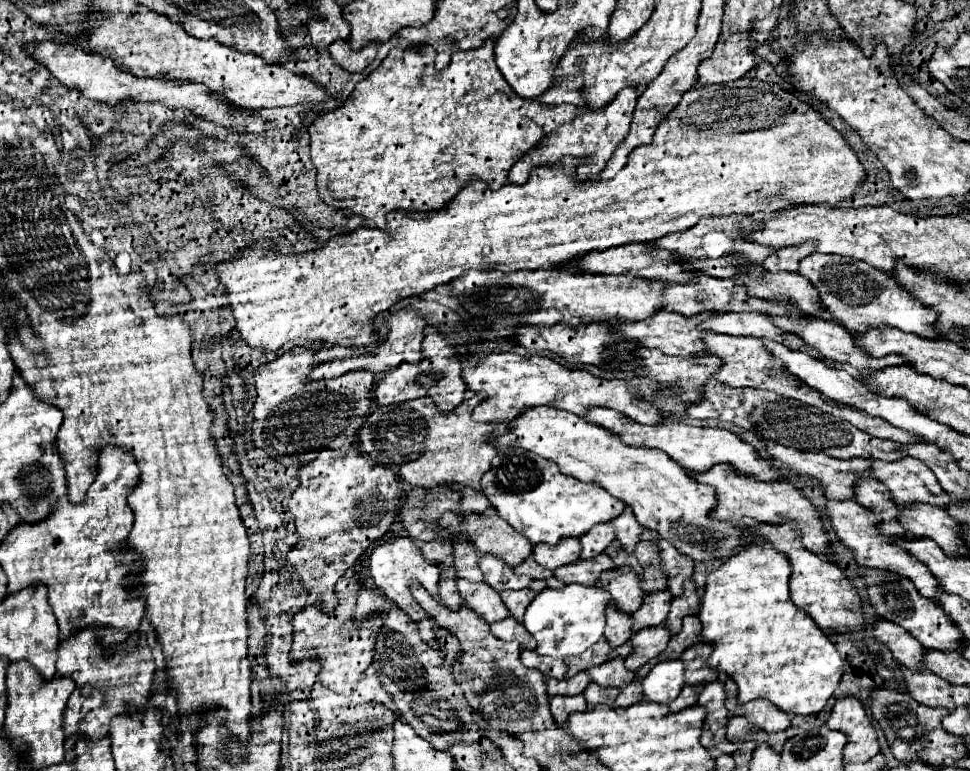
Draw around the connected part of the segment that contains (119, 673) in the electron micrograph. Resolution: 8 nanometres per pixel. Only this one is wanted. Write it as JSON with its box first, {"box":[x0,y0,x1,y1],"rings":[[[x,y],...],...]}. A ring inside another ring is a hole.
{"box":[57,629,155,743],"rings":[[[83,629],[81,633],[77,633],[73,641],[63,641],[59,645],[57,673],[59,677],[73,679],[77,687],[67,701],[65,711],[71,713],[73,717],[63,717],[65,735],[79,733],[87,737],[91,743],[97,743],[109,735],[109,723],[115,715],[127,715],[129,709],[143,709],[149,705],[149,697],[151,697],[149,691],[151,691],[151,679],[155,673],[155,663],[151,653],[139,653],[145,647],[147,647],[145,635],[133,633],[123,645],[117,647],[117,651],[111,657],[101,657],[101,649],[93,645],[93,633],[89,633],[89,629]],[[103,681],[107,683],[104,682],[104,687],[99,687],[99,683]],[[101,711],[105,711],[105,717],[99,717]],[[75,715],[81,715],[81,717],[75,717]]]}

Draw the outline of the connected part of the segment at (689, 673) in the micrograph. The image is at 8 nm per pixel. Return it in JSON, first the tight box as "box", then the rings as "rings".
{"box":[685,657,717,685],"rings":[[[705,657],[699,661],[689,661],[685,667],[685,683],[687,685],[699,685],[699,683],[709,683],[717,679],[717,671],[705,667]]]}

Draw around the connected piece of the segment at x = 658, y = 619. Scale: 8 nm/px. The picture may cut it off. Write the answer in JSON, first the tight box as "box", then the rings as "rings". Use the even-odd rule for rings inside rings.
{"box":[631,591,673,633],"rings":[[[657,591],[657,593],[645,595],[641,607],[631,615],[633,617],[633,633],[637,633],[645,627],[663,625],[667,619],[667,613],[669,613],[671,599],[673,599],[673,595],[669,591]]]}

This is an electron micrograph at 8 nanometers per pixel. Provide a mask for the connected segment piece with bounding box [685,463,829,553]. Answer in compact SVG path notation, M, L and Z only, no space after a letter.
M719 463L713 465L711 469L703 473L693 473L687 471L689 477L693 477L699 483L711 485L715 489L717 505L711 511L713 519L739 519L739 517L751 517L757 523L771 523L771 525L781 525L795 521L797 529L801 531L801 543L813 553L829 553L829 539L821 527L821 519L817 509L789 483L789 481L759 481L749 475L737 473L731 465Z

